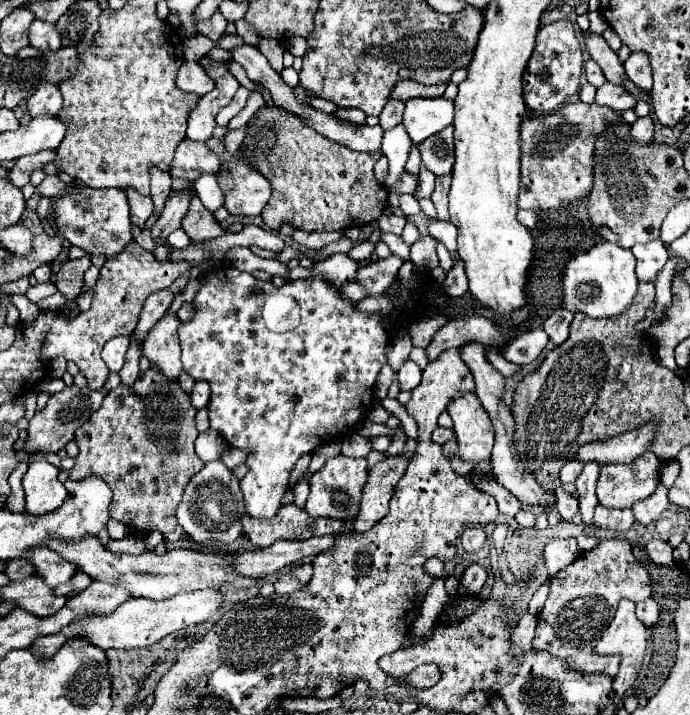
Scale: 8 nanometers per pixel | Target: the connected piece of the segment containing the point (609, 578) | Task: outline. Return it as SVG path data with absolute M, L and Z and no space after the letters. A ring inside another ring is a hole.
M603 539L599 545L579 555L571 565L561 569L551 579L551 591L543 611L537 617L537 633L533 639L535 649L549 651L567 661L571 669L583 673L605 673L609 677L619 669L619 659L599 657L593 647L611 623L621 599L633 603L651 597L651 581L647 569L635 559L627 539Z

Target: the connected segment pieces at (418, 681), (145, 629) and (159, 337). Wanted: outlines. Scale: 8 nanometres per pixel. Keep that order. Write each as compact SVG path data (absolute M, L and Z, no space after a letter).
M423 664L415 668L415 673L411 673L411 677L407 677L407 683L419 685L419 687L431 687L431 685L435 685L435 681L439 681L439 677L441 677L441 673L439 673L437 665Z
M207 587L207 589L197 589L197 591L179 591L175 597L167 597L161 601L155 599L143 599L143 597L133 597L119 605L115 613L109 617L79 617L79 621L73 621L67 625L61 633L55 633L51 637L41 637L31 645L31 649L37 655L53 655L67 639L83 635L87 637L93 645L99 645L101 649L133 649L133 647L147 647L157 641L161 641L165 635L179 631L181 627L187 625L197 625L205 623L209 617L213 617L223 605L223 593L219 587Z
M163 315L143 341L143 355L167 379L177 379L183 371L179 359L181 347L179 347L177 327L179 327L177 315Z

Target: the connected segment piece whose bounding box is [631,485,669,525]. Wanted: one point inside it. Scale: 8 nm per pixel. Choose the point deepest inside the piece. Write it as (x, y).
(647, 511)

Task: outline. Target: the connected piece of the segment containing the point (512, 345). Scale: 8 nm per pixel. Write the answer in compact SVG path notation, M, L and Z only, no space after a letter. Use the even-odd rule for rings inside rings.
M533 329L533 331L525 331L513 337L513 341L509 341L503 349L501 355L517 365L527 365L533 363L539 353L545 349L549 337L543 329Z

